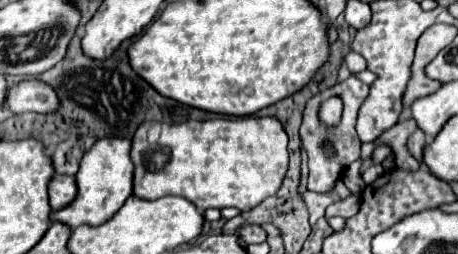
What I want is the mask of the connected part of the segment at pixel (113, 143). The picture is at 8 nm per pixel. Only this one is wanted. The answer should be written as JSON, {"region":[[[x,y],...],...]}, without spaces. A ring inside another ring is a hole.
{"region":[[[101,138],[93,144],[91,150],[85,152],[81,160],[81,168],[77,172],[77,198],[71,206],[65,206],[59,212],[53,212],[53,220],[59,220],[73,230],[81,224],[99,226],[107,222],[133,194],[133,162],[131,162],[131,140],[125,138]]]}

